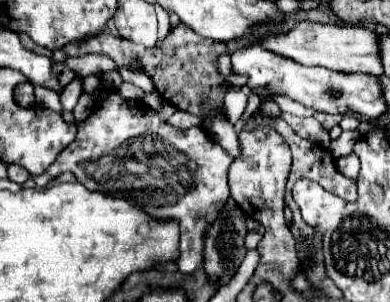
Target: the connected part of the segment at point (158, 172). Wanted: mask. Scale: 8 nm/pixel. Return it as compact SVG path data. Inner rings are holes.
M109 90L101 106L77 124L77 138L39 176L37 186L45 186L61 172L73 172L89 190L123 198L155 220L175 220L181 228L177 266L183 274L203 264L205 232L217 220L229 200L227 168L233 158L201 126L187 130L173 128L141 102L125 100L119 90Z

